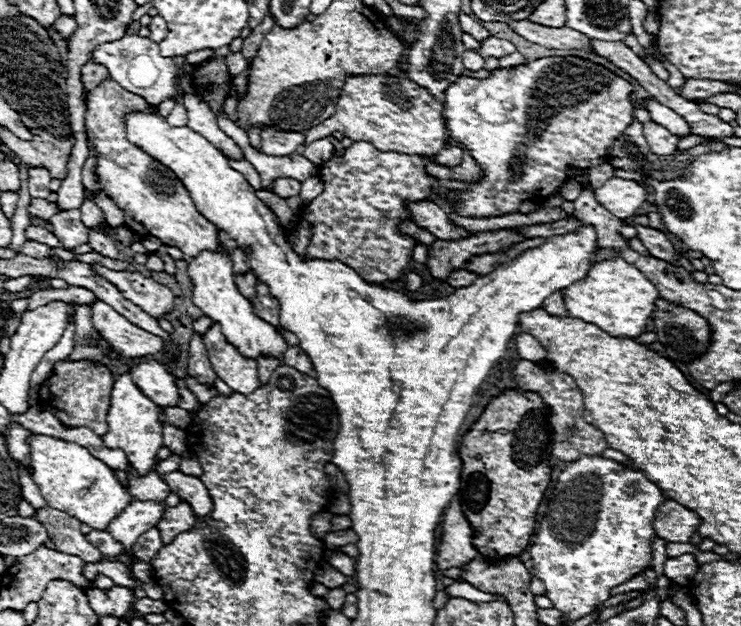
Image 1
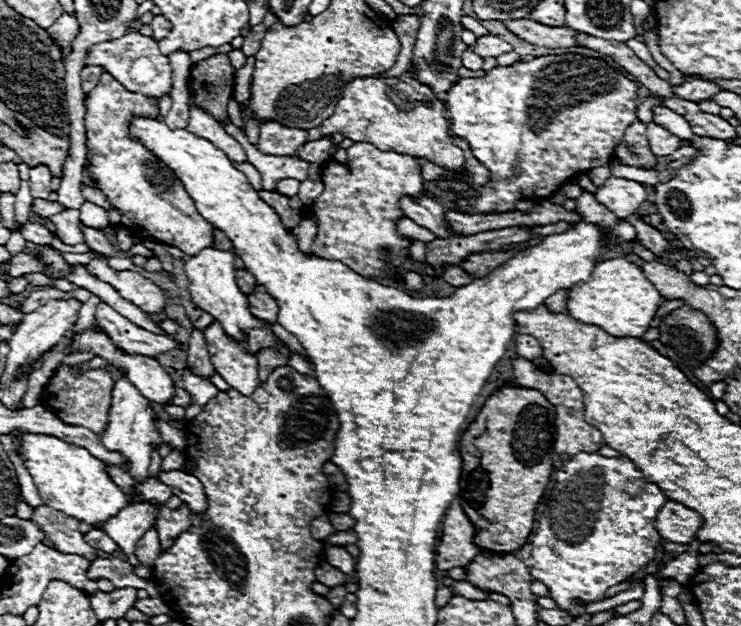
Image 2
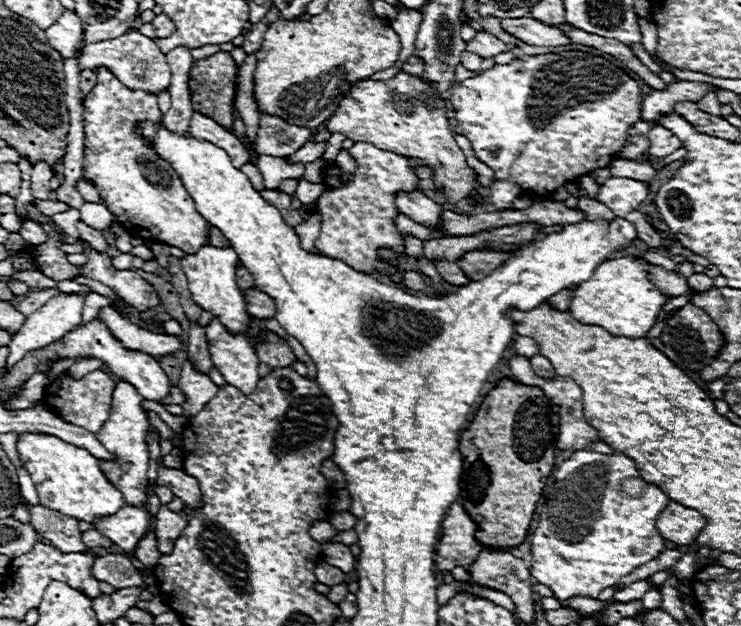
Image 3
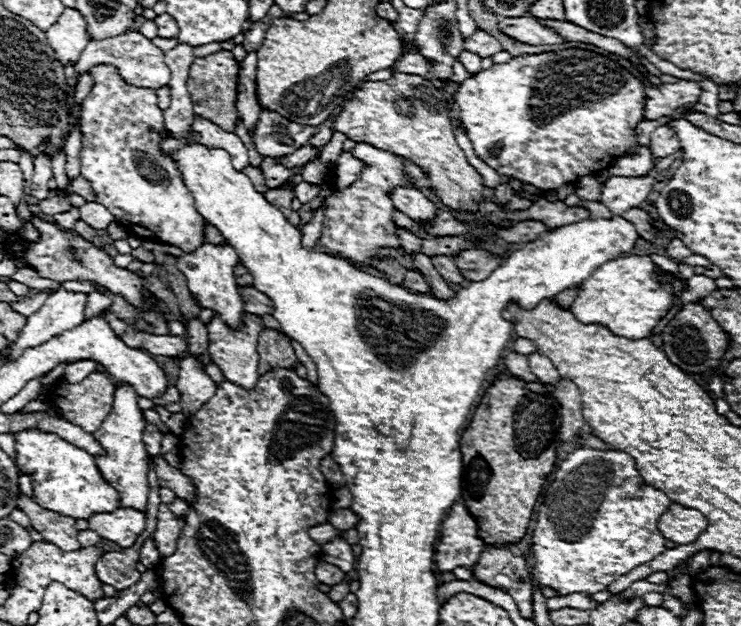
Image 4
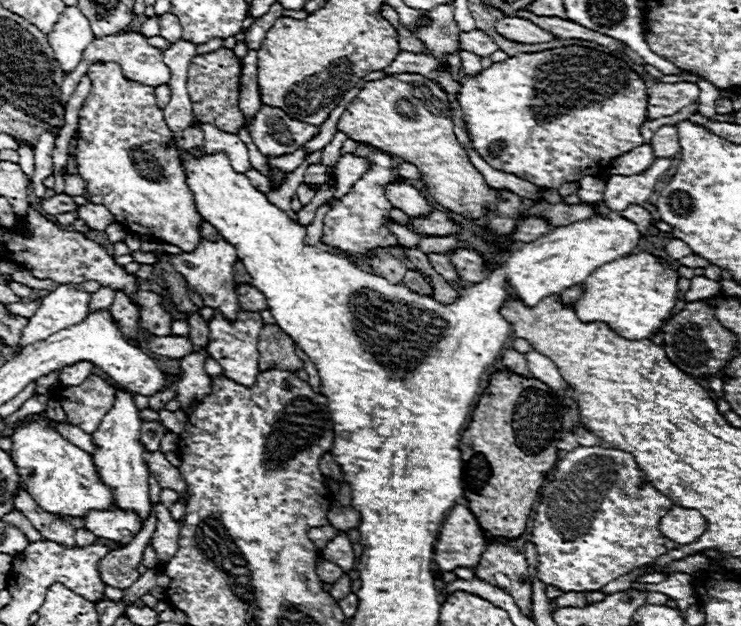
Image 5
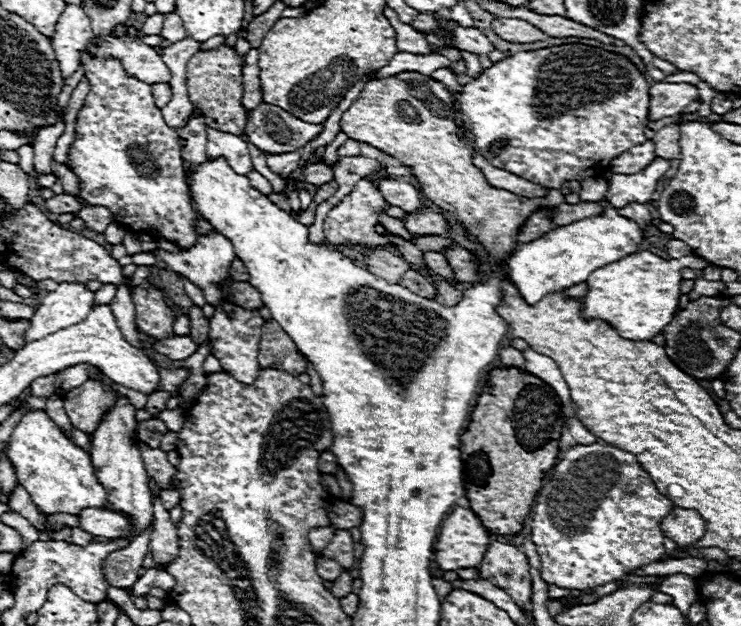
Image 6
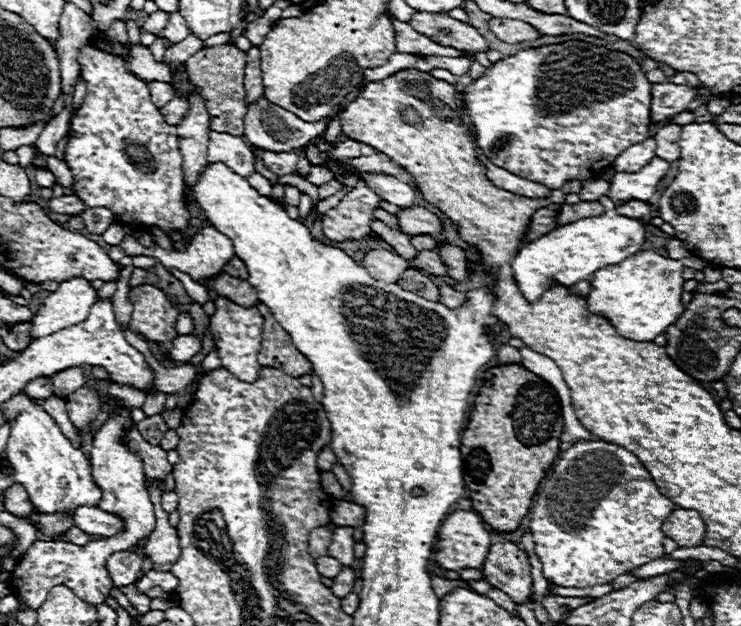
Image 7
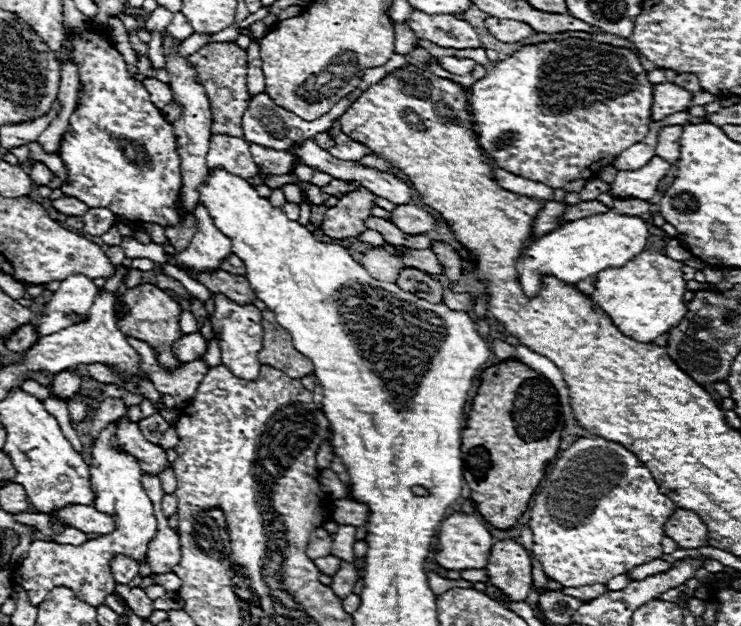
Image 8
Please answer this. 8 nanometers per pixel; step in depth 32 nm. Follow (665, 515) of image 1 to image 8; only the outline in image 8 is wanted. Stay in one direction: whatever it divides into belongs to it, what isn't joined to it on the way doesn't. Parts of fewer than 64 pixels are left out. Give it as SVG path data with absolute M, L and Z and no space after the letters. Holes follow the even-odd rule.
M678 508L666 522L666 536L670 536L680 548L702 548L708 546L708 526L698 514Z

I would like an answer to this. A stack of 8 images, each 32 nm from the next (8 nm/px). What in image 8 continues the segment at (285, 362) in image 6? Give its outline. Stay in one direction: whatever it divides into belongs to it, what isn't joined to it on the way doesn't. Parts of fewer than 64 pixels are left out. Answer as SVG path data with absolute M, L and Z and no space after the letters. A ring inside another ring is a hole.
M272 310L262 312L264 324L264 344L258 352L260 364L268 364L286 372L290 378L304 378L312 374L312 362L294 350L292 336L276 322Z

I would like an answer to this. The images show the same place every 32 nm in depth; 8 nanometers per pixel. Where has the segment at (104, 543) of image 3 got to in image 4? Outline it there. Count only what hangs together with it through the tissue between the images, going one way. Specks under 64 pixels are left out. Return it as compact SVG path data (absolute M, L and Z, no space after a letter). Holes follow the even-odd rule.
M80 530L78 532L78 542L82 546L98 546L102 542L102 538L98 538L96 532L90 532L90 530Z

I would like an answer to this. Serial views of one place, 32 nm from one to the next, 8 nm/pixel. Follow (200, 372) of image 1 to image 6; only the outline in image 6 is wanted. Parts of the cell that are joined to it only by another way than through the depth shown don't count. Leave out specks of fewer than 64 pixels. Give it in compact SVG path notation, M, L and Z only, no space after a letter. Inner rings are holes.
M192 306L186 314L188 314L190 324L192 324L190 336L194 336L194 340L198 340L198 344L202 344L208 338L208 318L204 316L200 306Z

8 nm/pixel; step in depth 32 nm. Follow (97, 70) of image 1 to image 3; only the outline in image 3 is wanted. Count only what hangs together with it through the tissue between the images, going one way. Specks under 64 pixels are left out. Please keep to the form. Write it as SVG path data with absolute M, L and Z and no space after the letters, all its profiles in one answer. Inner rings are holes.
M94 70L80 72L80 96L84 98L94 86L96 86L96 74L94 74Z

